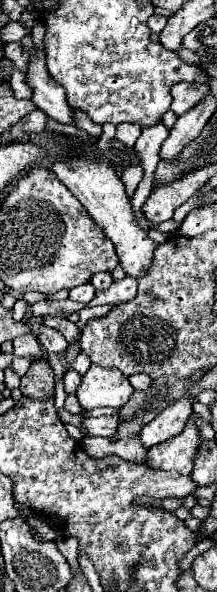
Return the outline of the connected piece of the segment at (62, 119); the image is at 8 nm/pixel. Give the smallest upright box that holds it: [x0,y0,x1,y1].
[23,37,73,125]

